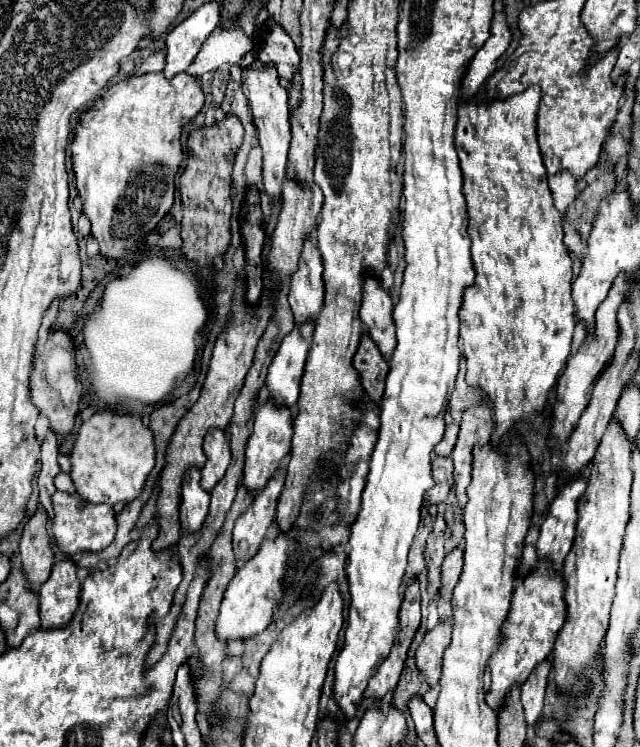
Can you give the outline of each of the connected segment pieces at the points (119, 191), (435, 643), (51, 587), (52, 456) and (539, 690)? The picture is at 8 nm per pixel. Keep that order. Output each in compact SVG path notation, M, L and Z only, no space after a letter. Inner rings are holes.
M209 1L193 11L187 19L175 25L167 35L167 65L157 73L137 75L125 81L117 81L111 85L93 105L81 113L79 123L73 129L71 141L71 163L77 177L77 191L83 201L83 213L91 221L91 235L99 241L101 255L109 259L125 259L127 251L147 237L157 223L167 215L173 205L175 195L175 175L183 161L181 149L181 133L183 127L195 119L205 103L205 95L201 91L201 81L185 71L195 55L199 53L205 39L219 23L219 3Z
M441 621L433 631L429 631L419 645L415 657L417 657L417 669L425 677L429 687L435 687L441 677L441 661L443 651L449 645L451 637L451 621Z
M63 559L53 565L51 577L39 589L39 615L43 629L65 627L79 605L81 583L77 579L77 565Z
M49 429L43 443L41 443L41 471L37 477L37 485L39 485L39 499L41 505L45 507L45 511L49 515L53 515L51 509L51 497L57 491L53 485L55 475L59 473L59 463L57 463L57 435Z
M543 661L537 665L537 669L529 675L529 679L521 687L521 703L525 709L525 721L527 725L535 725L543 711L543 695L547 687L547 675L549 675L549 663Z

